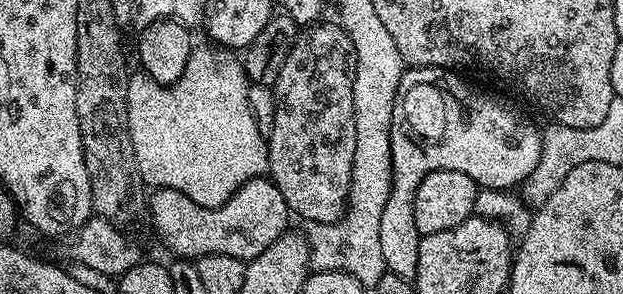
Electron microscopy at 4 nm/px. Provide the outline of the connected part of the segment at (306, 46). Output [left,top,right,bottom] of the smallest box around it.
[267,21,357,224]

